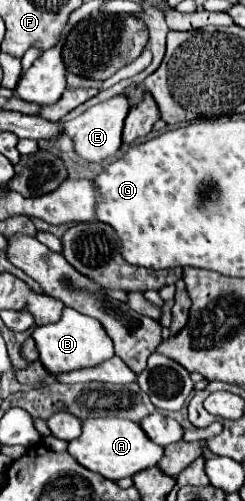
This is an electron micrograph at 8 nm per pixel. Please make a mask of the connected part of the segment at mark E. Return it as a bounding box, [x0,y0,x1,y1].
[59,95,129,163]

